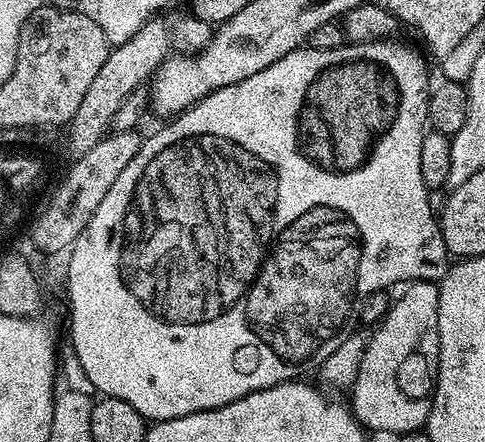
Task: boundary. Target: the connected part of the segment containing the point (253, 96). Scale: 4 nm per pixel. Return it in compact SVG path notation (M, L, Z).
M386 40L386 41L383 41L383 42L354 42L354 43L352 43L352 44L346 44L346 45L343 45L343 46L340 46L340 47L339 47L339 48L331 48L331 49L330 49L330 50L311 50L311 49L308 49L308 48L302 48L302 49L299 49L299 50L292 50L292 51L291 51L291 52L290 52L290 54L288 54L288 55L287 55L287 56L283 56L283 57L282 57L282 58L280 58L280 59L279 59L279 60L275 60L275 64L271 64L271 65L270 65L270 66L268 66L268 67L267 67L267 68L263 68L263 72L255 72L255 76L247 76L247 80L239 80L239 84L231 84L231 85L230 85L230 86L224 86L224 87L223 87L223 88L219 88L219 89L218 89L218 90L212 90L212 91L211 91L211 92L210 92L210 93L209 93L209 95L208 95L208 96L207 96L207 97L205 97L205 98L200 98L200 100L198 100L198 101L197 101L197 103L195 103L195 105L193 105L193 106L191 106L191 107L189 107L189 109L187 109L187 110L183 110L183 111L181 111L181 113L180 113L180 114L178 114L178 115L176 115L176 117L174 117L174 118L173 118L173 119L172 119L172 120L169 120L169 121L166 121L166 122L169 122L169 123L167 123L167 124L166 124L166 126L165 126L165 127L163 127L163 128L162 128L162 130L157 130L157 131L155 131L155 132L154 132L154 134L153 134L153 135L151 135L151 136L150 136L150 138L148 138L148 137L146 137L146 138L145 138L145 139L144 139L144 141L142 141L142 143L141 143L141 147L140 147L140 148L139 148L139 152L138 152L138 153L137 153L137 155L136 155L136 156L135 156L135 160L131 160L131 164L127 164L127 168L123 168L123 172L119 172L119 180L115 180L115 184L111 184L111 188L110 188L110 190L108 190L108 192L107 192L107 196L103 196L103 204L99 204L99 208L95 208L95 216L91 216L91 220L90 220L90 221L89 221L89 223L88 223L88 224L87 224L87 228L83 228L83 232L82 232L82 233L81 233L81 235L79 235L79 237L77 237L77 239L76 239L76 240L75 240L75 241L74 241L74 242L73 242L73 244L72 244L72 247L71 247L71 249L70 249L70 250L69 250L69 251L68 251L68 254L67 254L67 257L69 257L69 275L67 275L67 276L66 276L66 278L65 278L65 286L66 286L66 288L67 288L67 289L69 289L69 310L70 310L70 314L69 314L69 330L70 330L70 332L71 332L71 333L73 333L73 350L74 350L74 352L75 352L75 353L77 353L77 362L78 362L78 364L79 364L79 365L81 365L81 370L82 370L82 372L83 372L83 373L85 373L85 378L86 378L86 380L87 380L87 381L89 381L89 382L90 382L90 384L91 384L91 385L93 385L93 386L94 386L94 388L95 388L95 389L97 389L97 390L98 390L98 392L99 392L99 393L98 393L98 395L101 395L101 396L104 396L104 397L106 397L106 398L118 398L118 399L119 399L119 400L123 400L123 401L124 401L124 402L126 402L126 403L127 403L127 404L131 404L131 408L135 408L135 412L139 412L139 413L140 413L140 414L142 414L142 416L143 416L143 417L144 417L144 418L146 418L146 420L148 420L148 421L149 421L149 422L150 422L150 423L155 423L155 422L166 422L166 421L167 421L167 420L171 420L171 419L172 419L172 418L178 418L178 417L179 417L179 416L187 416L187 415L188 415L188 414L194 414L194 413L195 413L195 412L199 412L199 411L200 411L200 410L214 410L214 409L215 409L215 408L219 408L219 407L220 407L220 406L222 406L222 405L223 405L223 404L231 404L231 403L232 403L232 402L234 402L234 401L235 401L235 400L239 400L239 399L240 399L240 398L242 398L242 397L243 397L243 396L247 396L247 395L248 395L248 394L250 394L250 393L251 393L251 392L255 392L255 391L256 391L256 390L262 390L262 389L263 389L263 388L271 388L271 387L272 387L272 386L274 386L274 385L275 385L275 384L279 384L279 383L280 383L280 382L291 382L291 381L294 381L294 380L297 380L297 379L300 379L300 378L301 378L301 377L302 377L302 376L305 376L305 373L307 373L307 372L308 372L308 370L313 370L313 371L316 371L316 370L317 370L317 369L318 369L318 368L319 368L319 367L320 367L320 366L321 366L321 365L322 365L322 364L323 364L323 360L327 360L327 356L331 356L331 352L335 352L335 348L339 348L339 344L343 344L343 340L347 340L347 336L348 336L348 335L349 335L349 334L352 334L352 333L354 333L354 330L355 330L355 326L353 326L353 318L354 318L354 322L355 322L355 319L356 319L356 318L357 318L357 317L358 317L358 314L359 314L359 306L358 306L358 304L360 304L360 303L362 303L362 302L364 302L364 300L365 300L365 297L367 297L367 296L368 296L368 295L369 295L369 294L374 294L374 293L375 293L375 292L376 292L376 290L384 290L384 291L388 291L388 290L389 290L389 289L390 289L390 287L389 287L389 286L397 286L397 285L398 285L398 286L397 286L397 287L400 287L400 286L401 286L401 285L402 285L402 284L408 284L408 283L410 283L410 282L437 282L437 281L438 281L438 280L440 280L440 279L442 279L442 278L444 278L444 277L445 277L445 272L446 272L446 270L448 270L448 269L449 269L449 267L450 267L450 265L451 265L451 255L450 255L450 254L449 254L449 252L448 252L448 248L446 248L446 247L445 247L445 246L444 246L444 236L443 236L443 235L442 235L442 234L441 234L441 223L440 223L440 221L438 221L438 219L437 219L437 218L436 218L436 217L435 217L435 212L434 212L434 216L433 216L433 210L432 210L432 208L431 208L431 207L429 207L429 194L431 194L431 190L430 190L430 187L428 187L428 186L426 186L426 185L425 185L425 181L424 181L424 180L423 180L423 172L422 172L422 171L421 171L421 169L420 169L420 168L419 168L419 148L420 148L420 147L421 147L421 145L422 145L422 144L423 144L423 136L424 136L424 135L425 135L425 133L426 133L426 132L427 132L427 123L428 123L428 120L429 120L429 91L430 91L430 89L431 89L431 81L430 81L430 82L429 82L429 70L428 70L428 68L427 68L427 67L425 67L425 58L424 58L424 56L423 56L423 55L421 55L421 54L420 54L420 52L419 52L419 51L417 51L417 50L412 50L412 48L411 48L411 47L409 47L409 46L404 46L404 44L403 44L403 43L401 43L401 42L397 42L397 41L398 41L398 40Z

